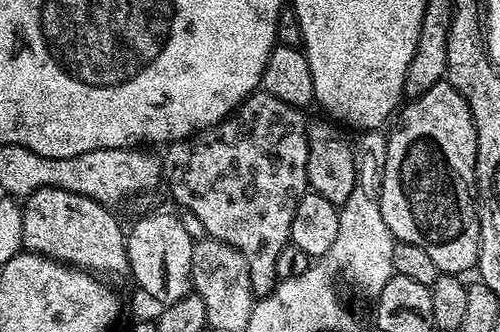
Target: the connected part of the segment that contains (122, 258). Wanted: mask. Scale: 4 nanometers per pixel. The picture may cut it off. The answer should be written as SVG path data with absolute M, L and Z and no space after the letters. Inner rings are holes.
M40 188L22 202L23 247L31 254L45 254L58 262L89 270L99 276L125 275L130 269L126 251L127 231L122 230L115 211L101 202L60 188Z

